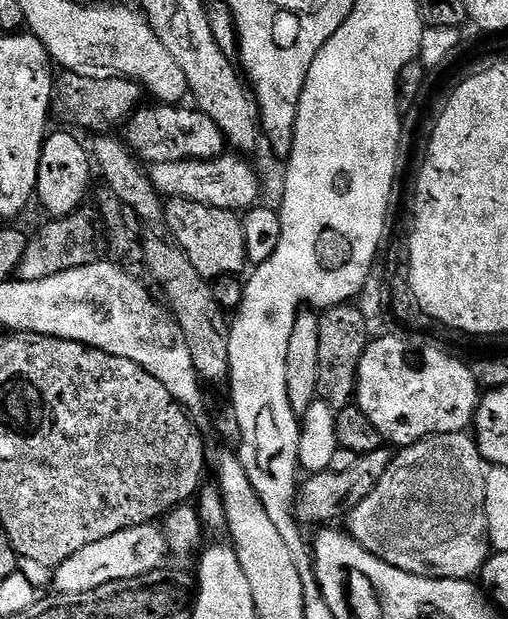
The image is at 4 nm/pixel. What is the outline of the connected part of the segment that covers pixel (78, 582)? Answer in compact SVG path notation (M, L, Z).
M150 523L127 527L123 531L115 531L115 535L107 535L107 539L99 539L99 543L91 543L91 547L83 547L83 551L75 551L71 559L58 565L51 573L51 585L57 593L82 593L95 591L95 587L103 587L107 583L119 583L123 579L139 579L139 575L147 575L151 571L162 568L166 564L165 530L160 524Z

